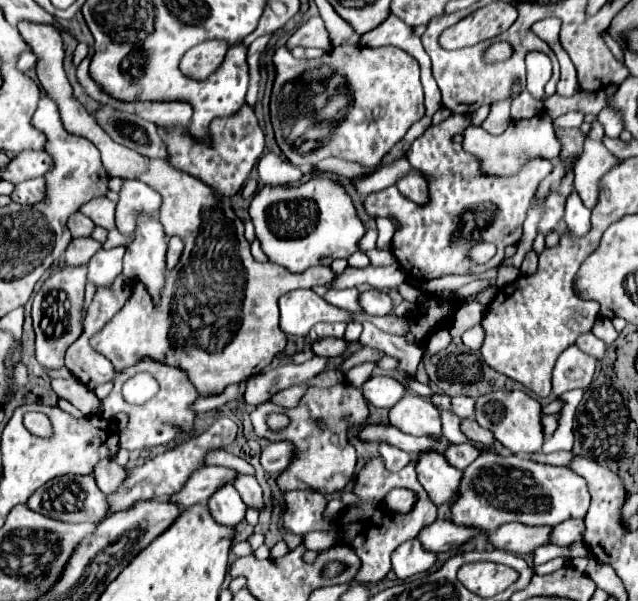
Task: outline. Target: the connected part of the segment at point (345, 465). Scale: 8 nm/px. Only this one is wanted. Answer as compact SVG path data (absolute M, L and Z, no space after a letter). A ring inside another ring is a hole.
M343 384L333 388L309 388L307 394L299 400L299 404L291 410L279 408L273 402L261 404L251 412L251 422L257 436L263 436L271 442L291 440L297 444L297 456L293 464L277 480L283 492L305 488L321 494L335 494L335 492L341 492L355 476L357 456L355 456L355 448L349 442L349 431L362 426L367 416L369 416L369 408L367 408L367 402L363 400L363 394L351 384ZM271 412L285 412L285 416L289 418L289 426L279 432L271 432L267 428L267 416ZM317 418L323 418L329 424L329 428L319 430L315 424Z

